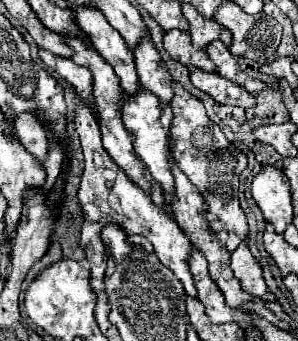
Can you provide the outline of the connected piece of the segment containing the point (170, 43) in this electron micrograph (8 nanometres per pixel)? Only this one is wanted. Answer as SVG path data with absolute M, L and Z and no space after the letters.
M169 30L169 32L165 32L163 46L165 46L167 54L173 60L181 62L183 66L201 68L205 72L215 72L215 66L207 58L207 52L191 46L191 38L189 38L187 32L181 32L181 30Z

